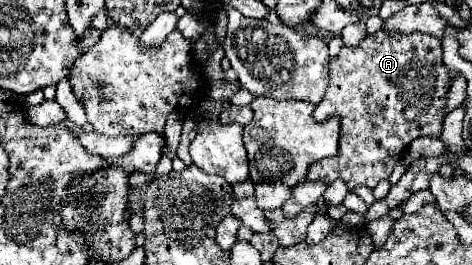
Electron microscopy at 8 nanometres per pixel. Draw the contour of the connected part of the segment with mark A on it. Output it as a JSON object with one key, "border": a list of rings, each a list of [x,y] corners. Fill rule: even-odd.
{"border":[[[367,34],[357,46],[343,46],[339,54],[331,60],[331,82],[323,102],[317,104],[313,116],[315,120],[327,120],[329,116],[341,118],[341,140],[339,154],[335,158],[323,158],[315,162],[307,174],[307,180],[323,180],[325,184],[341,178],[351,190],[359,184],[375,188],[381,180],[389,180],[393,166],[403,158],[409,144],[419,136],[439,138],[443,130],[443,108],[447,102],[447,92],[451,86],[449,70],[441,60],[443,48],[437,38],[429,34]]]}

